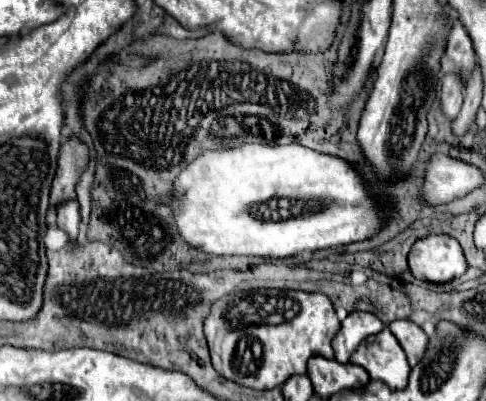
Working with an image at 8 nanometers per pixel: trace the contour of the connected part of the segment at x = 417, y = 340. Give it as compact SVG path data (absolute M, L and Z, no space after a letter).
M395 320L391 322L389 330L405 350L409 366L415 366L427 348L427 334L411 320Z

